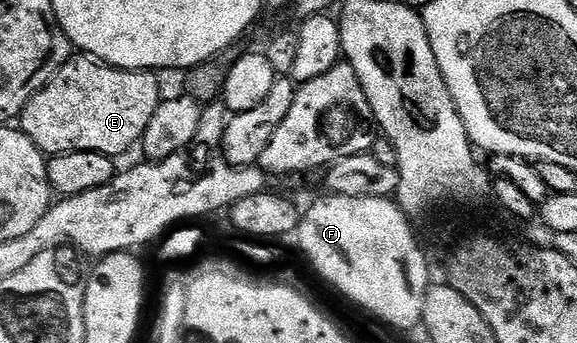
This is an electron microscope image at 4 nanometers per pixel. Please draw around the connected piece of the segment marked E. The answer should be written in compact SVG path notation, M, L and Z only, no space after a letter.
M74 55L71 56L70 60L64 63L64 67L60 67L60 71L54 78L50 80L47 85L25 105L25 107L23 107L20 118L20 128L23 133L28 135L28 139L32 139L32 143L36 143L36 147L47 155L92 151L93 153L102 153L106 157L118 159L121 158L121 153L128 152L133 145L135 148L135 146L141 142L144 131L148 127L152 115L156 115L156 107L160 102L162 102L162 99L157 86L157 79L153 72L144 69L117 69L115 65L103 65L102 62L94 60L94 58L89 55Z

